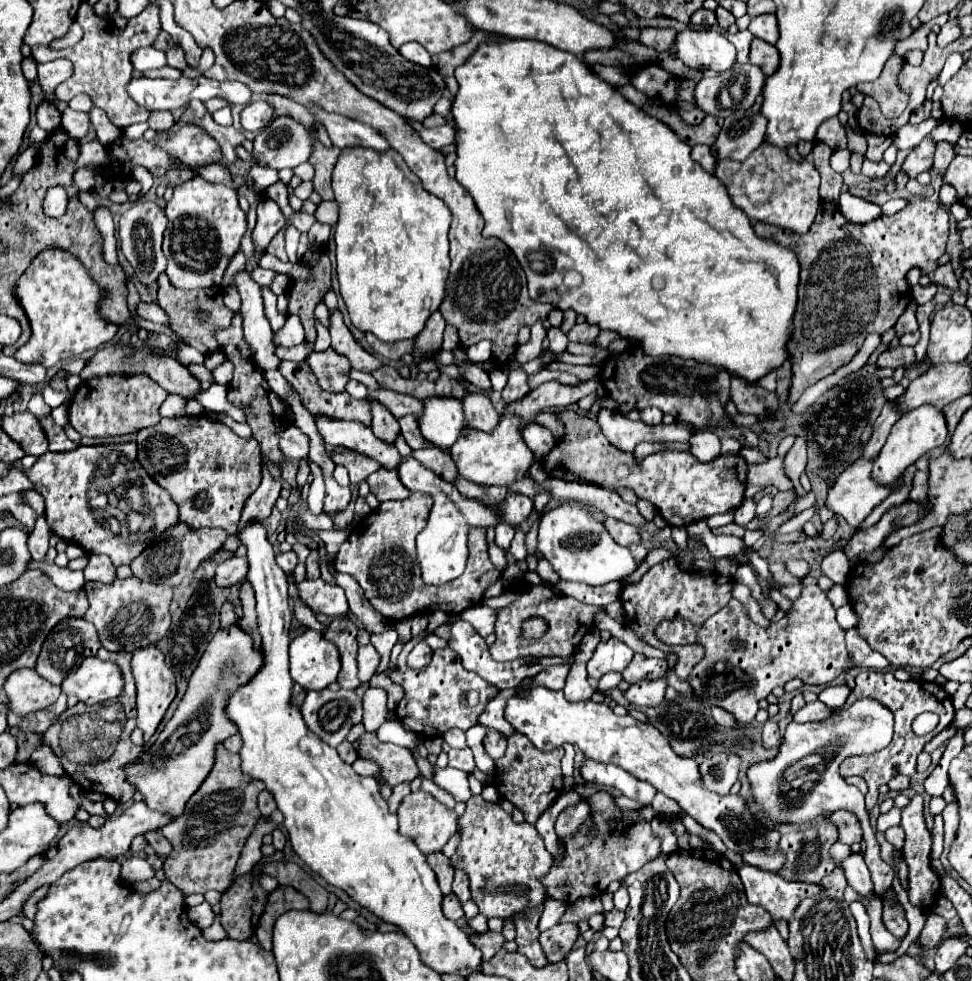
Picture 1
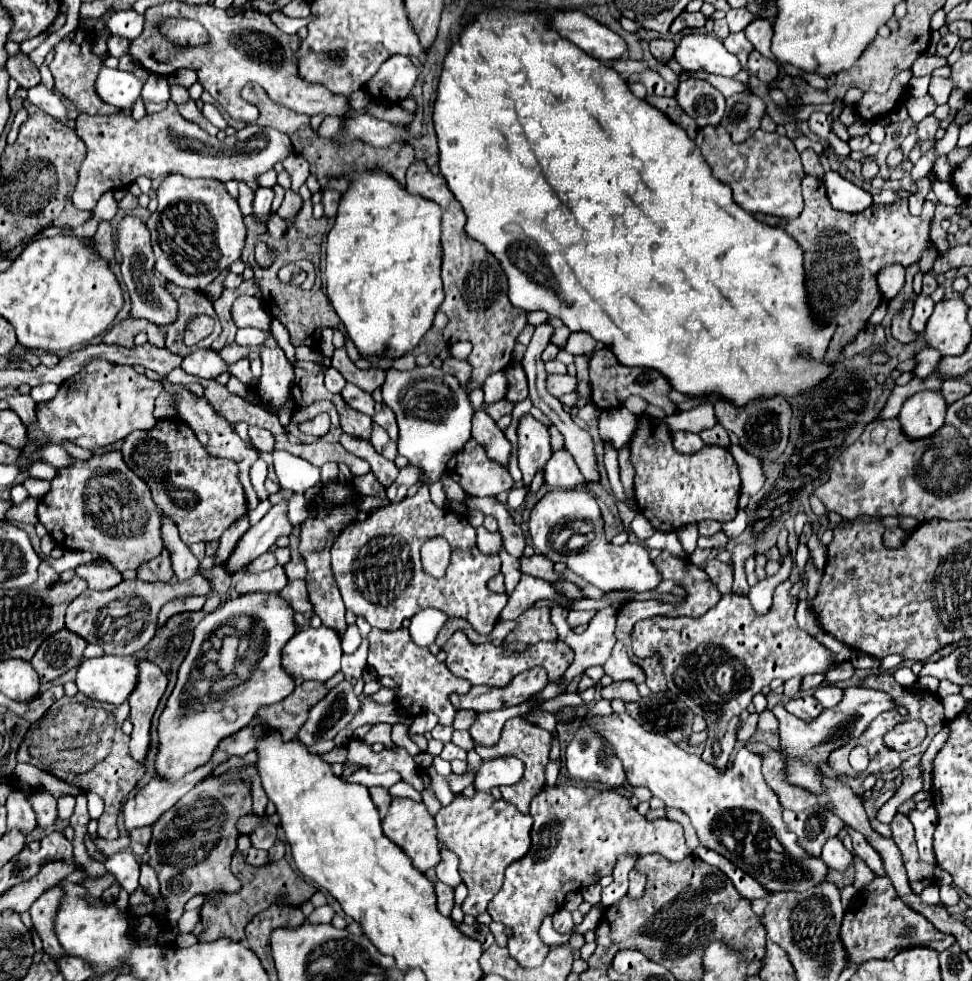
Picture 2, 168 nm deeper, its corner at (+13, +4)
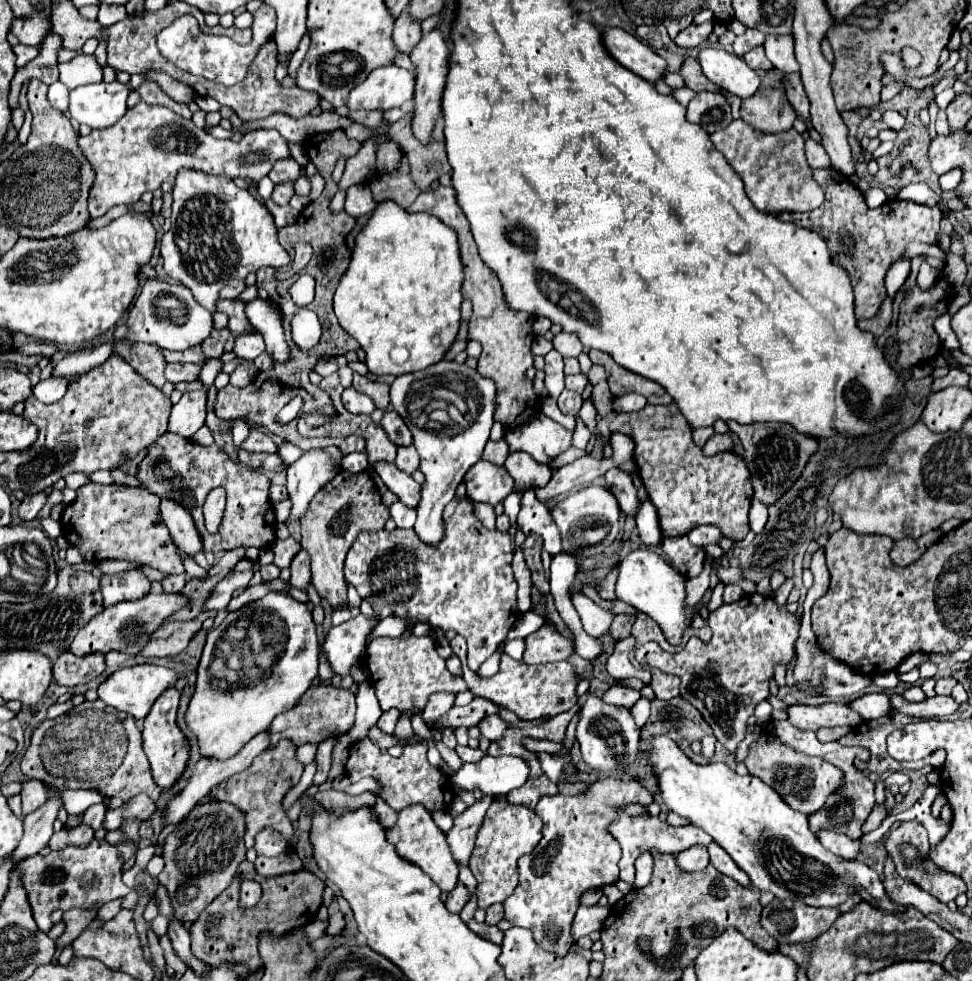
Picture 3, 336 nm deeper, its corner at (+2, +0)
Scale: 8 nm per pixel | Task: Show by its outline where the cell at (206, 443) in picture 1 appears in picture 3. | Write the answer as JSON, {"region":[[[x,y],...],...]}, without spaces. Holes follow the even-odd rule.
{"region":[[[167,431],[147,449],[145,459],[137,465],[135,477],[151,493],[159,495],[161,499],[175,499],[175,503],[185,507],[185,511],[193,517],[207,551],[229,551],[241,545],[263,549],[275,541],[275,515],[273,505],[269,503],[271,481],[263,475],[263,471],[253,471],[245,465],[235,463],[215,443],[203,447],[195,441]],[[215,487],[223,487],[227,491],[227,507],[219,531],[211,535],[203,525],[203,503],[209,491]]]}

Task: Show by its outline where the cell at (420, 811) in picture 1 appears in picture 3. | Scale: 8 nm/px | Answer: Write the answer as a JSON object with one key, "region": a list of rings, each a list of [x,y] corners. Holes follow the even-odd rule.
{"region":[[[411,805],[411,807],[405,807],[401,813],[399,813],[399,819],[397,823],[387,831],[387,841],[395,845],[397,853],[419,865],[423,873],[427,873],[443,891],[451,891],[455,885],[457,885],[457,875],[459,875],[459,867],[457,863],[453,861],[451,857],[451,851],[447,847],[447,841],[445,841],[445,833],[433,823],[431,819],[431,813],[423,807],[423,805]]]}

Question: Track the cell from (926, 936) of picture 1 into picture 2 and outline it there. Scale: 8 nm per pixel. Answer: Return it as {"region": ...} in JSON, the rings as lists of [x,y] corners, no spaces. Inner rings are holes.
{"region":[[[876,877],[868,887],[856,893],[840,927],[840,939],[846,949],[846,957],[850,963],[864,963],[868,959],[892,959],[900,951],[910,947],[928,947],[938,953],[948,949],[954,939],[944,935],[924,919],[924,915],[912,911],[896,893],[894,885],[888,877]]]}

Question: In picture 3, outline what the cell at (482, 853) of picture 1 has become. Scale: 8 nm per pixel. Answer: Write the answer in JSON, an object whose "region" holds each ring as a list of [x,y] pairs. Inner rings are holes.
{"region":[[[495,799],[491,803],[475,839],[469,869],[477,879],[477,903],[481,909],[493,903],[503,903],[517,887],[517,859],[531,853],[541,841],[541,819],[523,805],[513,805],[509,801]]]}

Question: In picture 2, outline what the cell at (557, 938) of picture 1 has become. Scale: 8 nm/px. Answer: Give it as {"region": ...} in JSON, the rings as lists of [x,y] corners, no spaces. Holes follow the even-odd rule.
{"region":[[[562,907],[558,913],[554,913],[552,921],[554,921],[554,929],[556,929],[558,933],[572,933],[572,929],[574,929],[572,913],[570,913],[568,909],[564,909],[564,907]]]}

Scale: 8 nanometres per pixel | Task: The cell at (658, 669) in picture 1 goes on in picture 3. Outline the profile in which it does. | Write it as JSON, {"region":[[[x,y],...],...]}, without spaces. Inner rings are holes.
{"region":[[[625,637],[619,643],[615,643],[611,657],[607,659],[607,671],[611,677],[615,679],[623,679],[623,677],[637,677],[641,679],[645,685],[651,683],[651,673],[647,669],[635,669],[631,665],[631,651],[635,647],[635,639],[633,637]]]}

